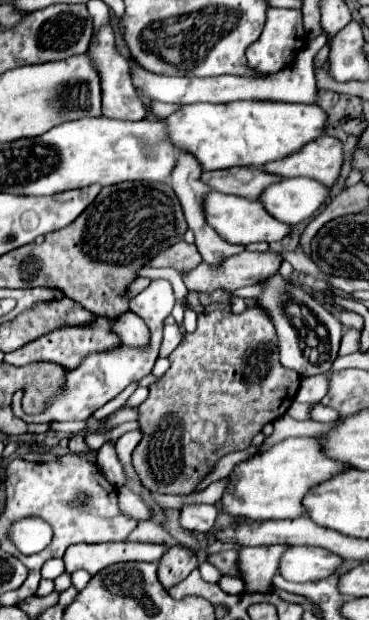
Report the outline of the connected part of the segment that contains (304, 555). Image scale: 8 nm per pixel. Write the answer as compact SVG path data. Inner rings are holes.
M288 546L280 558L278 574L290 582L306 582L306 580L322 580L322 576L330 576L342 558L338 554L326 552L316 546Z

